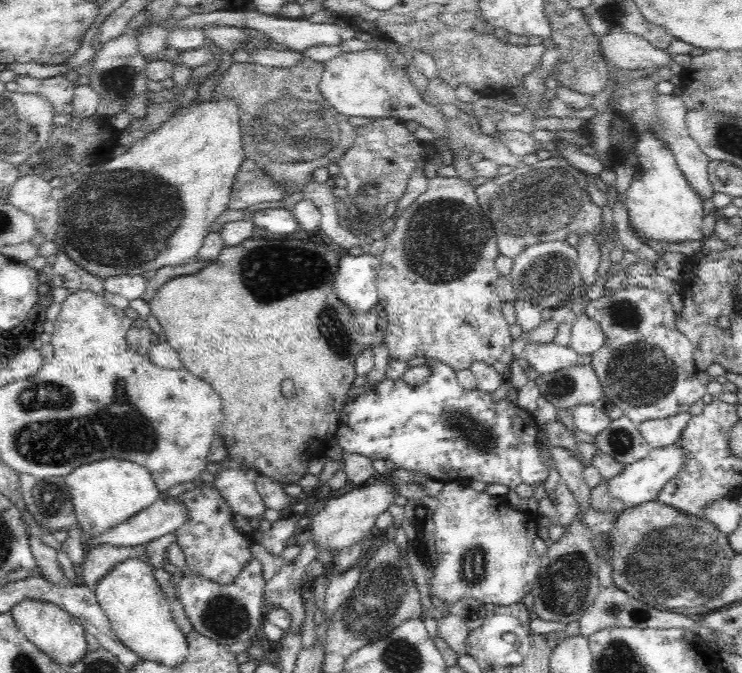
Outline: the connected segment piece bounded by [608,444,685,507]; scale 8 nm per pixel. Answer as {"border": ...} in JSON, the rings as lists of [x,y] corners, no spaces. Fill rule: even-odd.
{"border":[[[675,444],[662,448],[651,448],[648,456],[632,464],[625,465],[624,470],[618,476],[610,478],[608,495],[622,501],[626,507],[638,506],[643,502],[654,501],[663,485],[671,480],[670,478],[675,475],[675,472],[683,465],[684,461],[685,458],[683,458],[681,450]]]}

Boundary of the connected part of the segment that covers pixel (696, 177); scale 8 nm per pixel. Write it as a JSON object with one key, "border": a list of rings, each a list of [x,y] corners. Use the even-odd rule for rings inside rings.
{"border":[[[658,94],[654,97],[654,103],[656,103],[658,109],[663,138],[665,138],[668,149],[674,153],[676,162],[682,173],[684,173],[686,181],[688,181],[690,187],[702,197],[703,203],[708,199],[712,199],[715,192],[711,182],[707,179],[707,166],[711,160],[704,154],[704,151],[689,134],[685,122],[685,114],[687,111],[685,102],[682,100],[681,96],[675,96],[674,94]]]}

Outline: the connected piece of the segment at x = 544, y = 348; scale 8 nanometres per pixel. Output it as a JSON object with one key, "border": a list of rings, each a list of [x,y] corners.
{"border":[[[554,342],[548,344],[529,343],[525,346],[525,357],[540,375],[574,365],[591,364],[591,356],[578,355],[572,348],[559,346]]]}

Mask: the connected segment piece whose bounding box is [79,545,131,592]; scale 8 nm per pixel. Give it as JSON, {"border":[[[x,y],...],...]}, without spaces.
{"border":[[[126,546],[90,547],[79,570],[81,581],[95,592],[97,582],[109,573],[105,569],[109,569],[113,563],[126,559],[130,555],[131,549]]]}

